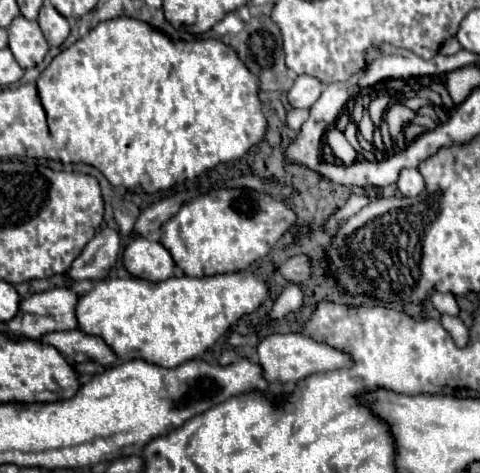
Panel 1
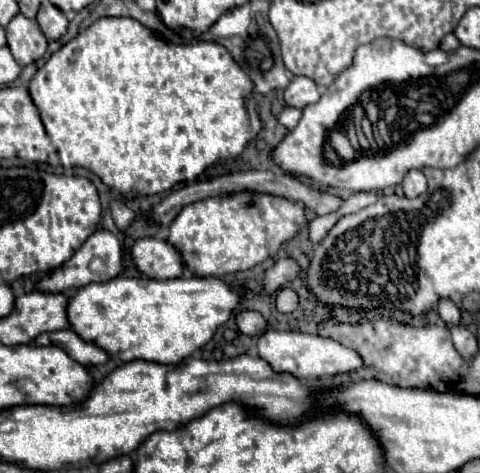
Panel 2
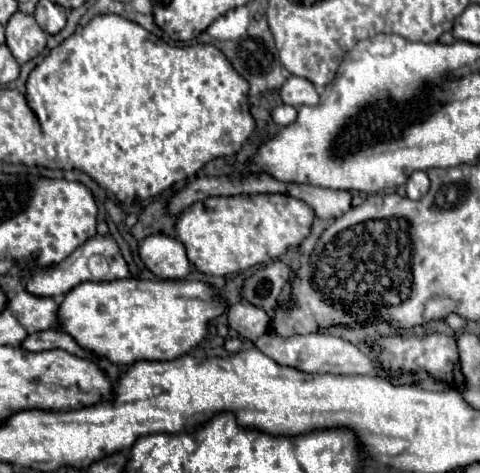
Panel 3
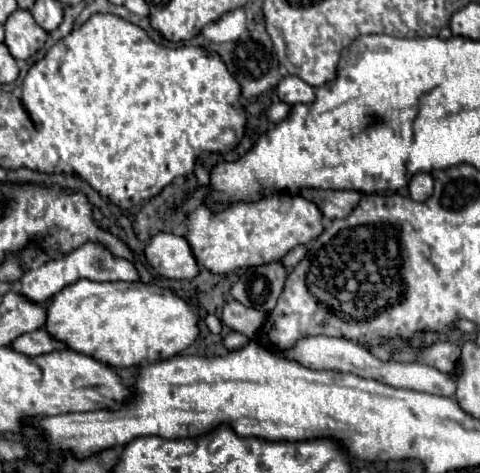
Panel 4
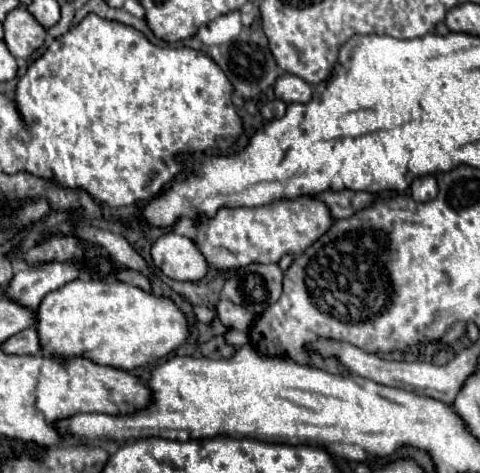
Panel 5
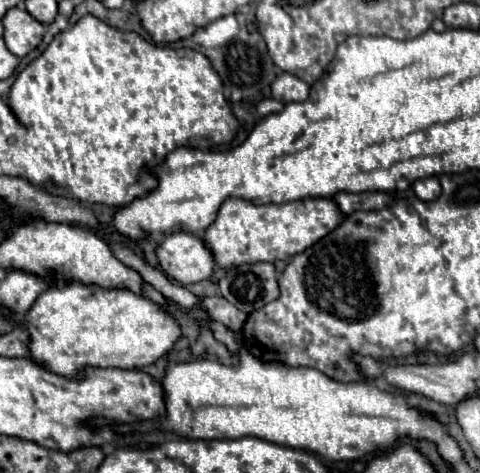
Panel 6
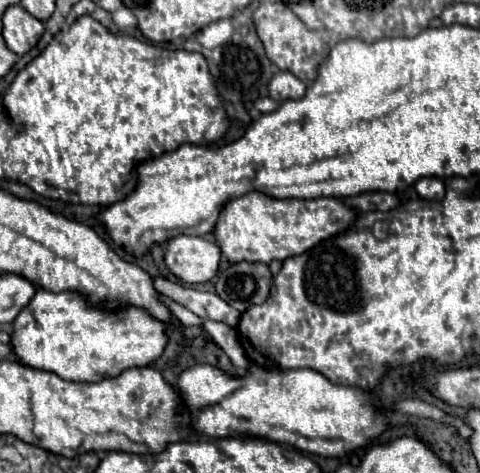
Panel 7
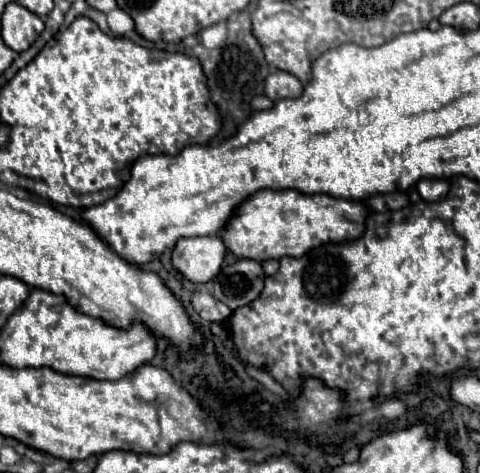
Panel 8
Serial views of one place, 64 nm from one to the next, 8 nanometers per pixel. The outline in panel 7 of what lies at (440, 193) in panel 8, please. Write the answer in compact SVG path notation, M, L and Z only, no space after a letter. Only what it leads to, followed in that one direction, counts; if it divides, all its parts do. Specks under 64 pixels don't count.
M424 178L416 182L416 192L420 194L420 198L426 198L426 200L442 200L446 186L440 178Z

